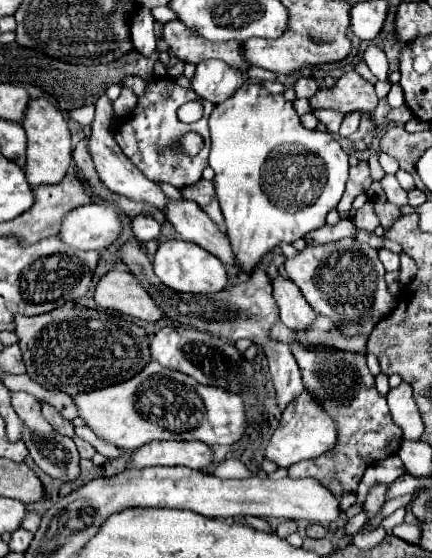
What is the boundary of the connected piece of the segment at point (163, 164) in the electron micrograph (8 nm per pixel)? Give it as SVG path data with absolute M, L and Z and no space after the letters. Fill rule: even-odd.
M155 77L155 79L147 81L145 93L141 97L137 97L137 105L133 107L133 111L115 125L117 145L137 165L137 169L147 179L151 179L155 183L171 183L177 189L195 185L201 179L201 173L207 167L207 155L209 155L209 145L211 145L209 133L207 133L207 117L209 117L213 105L209 101L201 101L203 117L197 123L187 125L187 123L181 123L177 119L177 109L183 103L195 101L195 99L199 99L199 97L193 93L191 87L181 87L173 79L167 79L167 77ZM161 91L165 95L161 95ZM189 131L199 133L205 141L203 149L195 157L161 157L161 147L165 147L165 143L169 143L173 139L179 139Z

